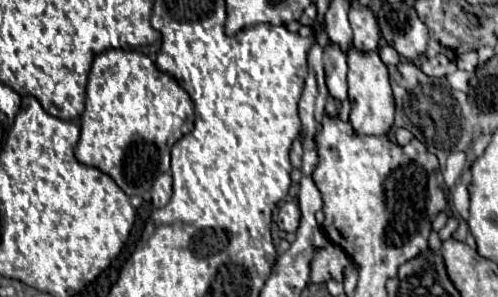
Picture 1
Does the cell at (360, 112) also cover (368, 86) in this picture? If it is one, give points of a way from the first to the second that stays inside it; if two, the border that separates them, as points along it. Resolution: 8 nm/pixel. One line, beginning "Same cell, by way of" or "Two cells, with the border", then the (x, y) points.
Same cell, by way of (366, 98)

